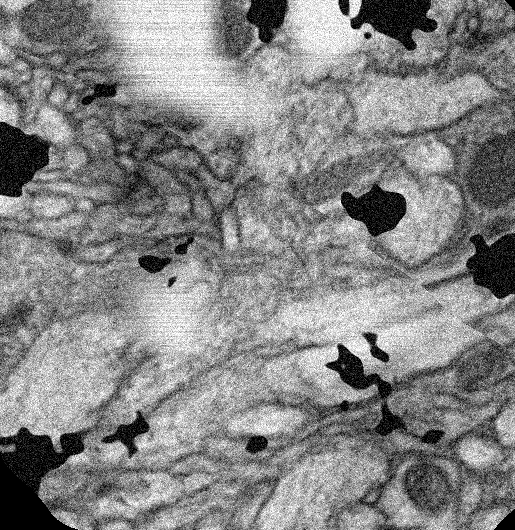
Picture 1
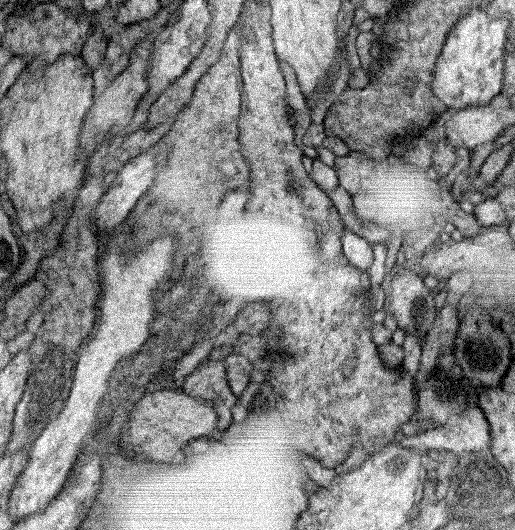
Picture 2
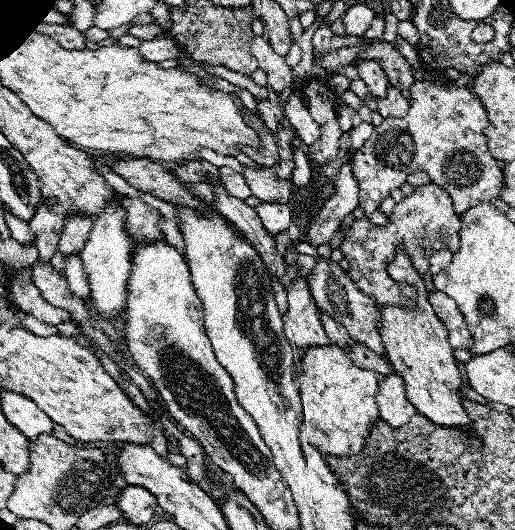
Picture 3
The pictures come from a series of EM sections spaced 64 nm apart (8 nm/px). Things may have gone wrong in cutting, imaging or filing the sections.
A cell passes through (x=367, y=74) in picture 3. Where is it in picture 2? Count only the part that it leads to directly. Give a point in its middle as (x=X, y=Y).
(x=459, y=285)

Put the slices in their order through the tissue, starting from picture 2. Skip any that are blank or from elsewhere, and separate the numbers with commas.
2, 1, 3

